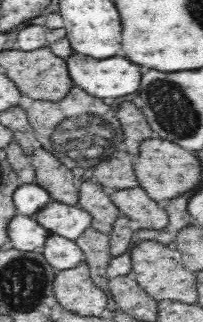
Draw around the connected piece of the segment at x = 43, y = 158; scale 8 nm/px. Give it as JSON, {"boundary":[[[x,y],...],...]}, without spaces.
{"boundary":[[[36,146],[31,156],[35,170],[35,183],[39,184],[53,200],[75,206],[78,203],[78,183],[80,177],[93,169],[67,169],[57,156],[42,146]]]}

